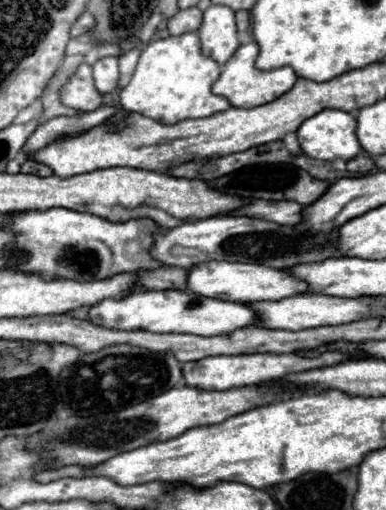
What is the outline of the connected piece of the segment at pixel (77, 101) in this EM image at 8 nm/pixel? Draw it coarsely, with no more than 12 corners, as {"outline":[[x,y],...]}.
{"outline":[[79,65],[61,89],[63,105],[95,111],[103,95],[93,83],[91,65]]}

